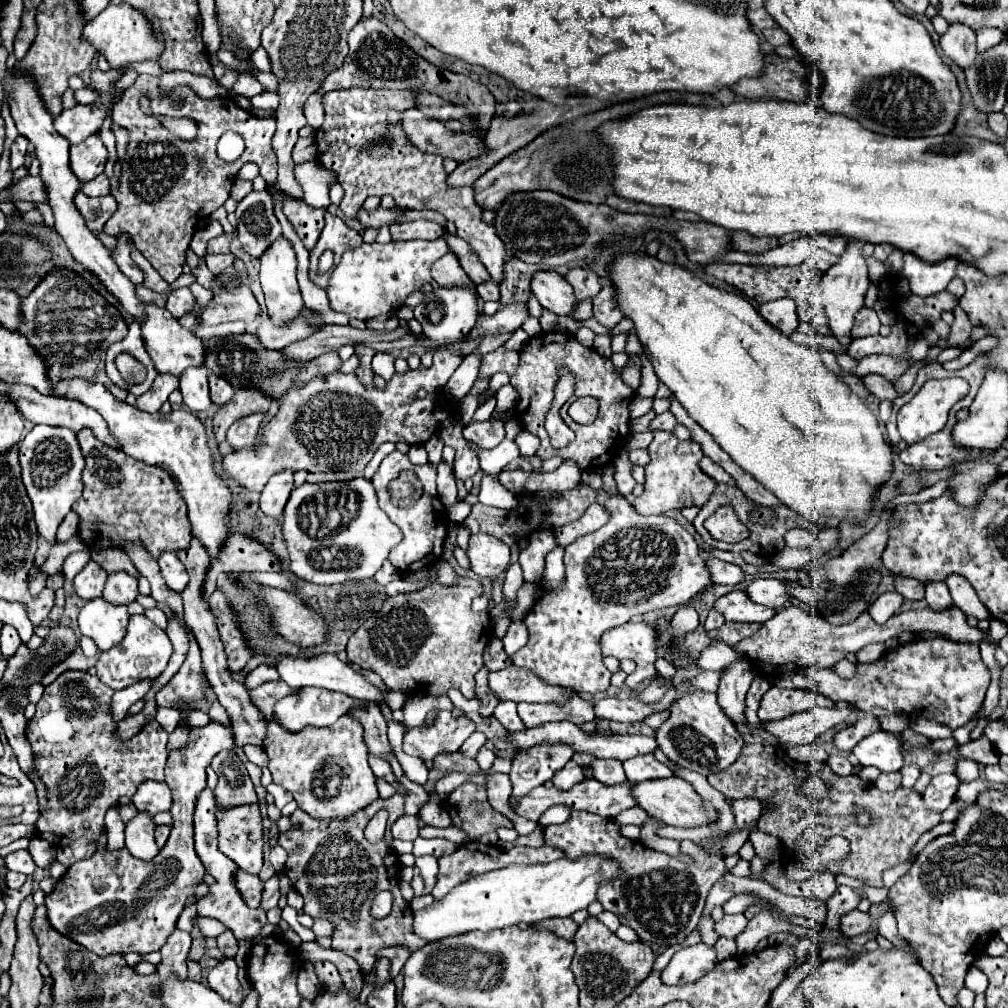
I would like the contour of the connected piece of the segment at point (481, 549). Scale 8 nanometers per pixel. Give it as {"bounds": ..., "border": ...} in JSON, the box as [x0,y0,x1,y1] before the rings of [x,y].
{"bounds":[466,535,510,577],"border":[[[472,535],[466,553],[472,571],[480,577],[500,577],[510,565],[510,547],[492,535]]]}

